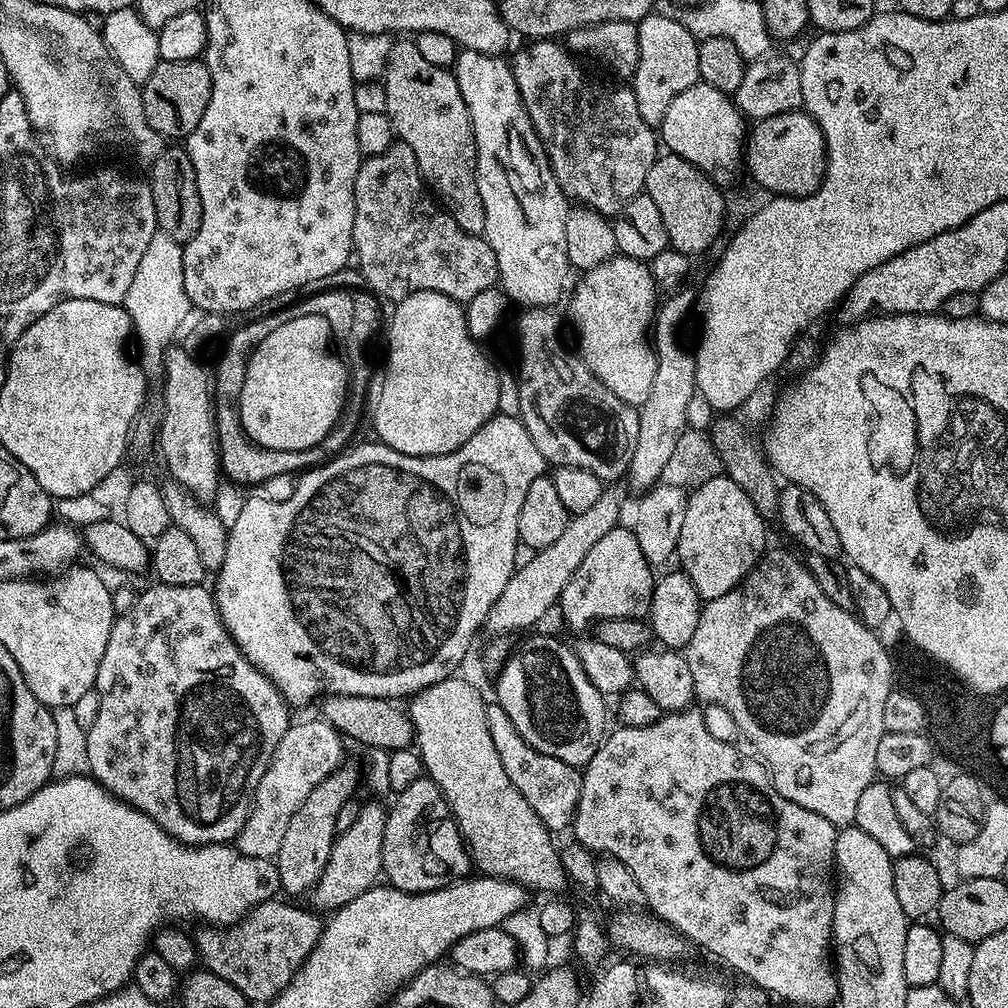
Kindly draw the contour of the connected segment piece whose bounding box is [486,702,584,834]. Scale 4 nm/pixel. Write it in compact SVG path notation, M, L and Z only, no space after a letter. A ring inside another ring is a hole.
M488 704L486 722L490 722L490 738L494 738L494 746L498 749L498 758L502 758L506 775L510 777L510 782L514 782L514 786L518 786L518 794L530 802L530 810L538 814L538 818L553 834L559 834L563 828L564 831L571 829L578 810L578 800L582 798L584 778L581 769L566 762L558 762L558 758L550 758L550 754L534 750L534 746L530 746L526 738L518 734L514 722L510 722L510 714L506 714L500 704Z

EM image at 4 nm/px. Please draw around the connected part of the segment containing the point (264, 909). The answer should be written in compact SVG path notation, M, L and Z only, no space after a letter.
M284 898L263 900L236 924L201 927L194 939L203 967L218 974L218 978L226 978L226 982L242 990L250 1002L257 1000L260 1006L267 1005L286 990L304 959L314 950L325 926L325 921L319 920L315 911L307 912L296 904L299 903Z

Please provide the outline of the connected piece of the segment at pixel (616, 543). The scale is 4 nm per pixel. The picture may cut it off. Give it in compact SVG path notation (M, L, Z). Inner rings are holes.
M617 526L610 530L598 543L586 553L586 558L578 565L578 570L566 582L566 590L562 590L558 601L558 612L564 615L564 620L578 634L593 627L597 622L608 619L641 619L647 617L650 598L652 597L652 587L657 582L657 577L652 576L653 565L646 562L646 554L642 554L642 546L638 544L638 538L631 527Z

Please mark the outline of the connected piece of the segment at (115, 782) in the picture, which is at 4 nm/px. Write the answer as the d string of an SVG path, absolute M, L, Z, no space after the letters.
M159 582L153 583L153 588L148 588L128 609L123 609L122 614L117 615L112 621L112 629L110 630L110 642L106 642L106 654L102 654L102 662L98 666L98 678L96 679L96 687L94 689L94 697L96 696L96 717L92 720L92 725L87 725L86 751L89 758L88 772L93 780L97 780L103 788L111 794L117 796L119 800L125 800L132 808L136 808L142 814L146 814L158 822L158 826L162 826L162 830L166 830L174 837L175 840L180 840L183 844L189 846L199 846L201 844L227 844L235 841L237 834L242 830L242 826L246 822L248 812L252 808L252 800L256 796L258 790L258 782L262 782L262 774L266 774L266 766L270 762L270 758L274 758L274 750L278 750L278 742L282 742L282 734L286 734L290 723L289 704L284 701L284 695L276 689L272 681L265 678L263 674L248 661L242 654L242 650L234 642L234 638L228 632L227 626L220 621L220 612L216 609L216 597L211 591L207 592L207 587L204 584L195 584L194 586L166 586Z

